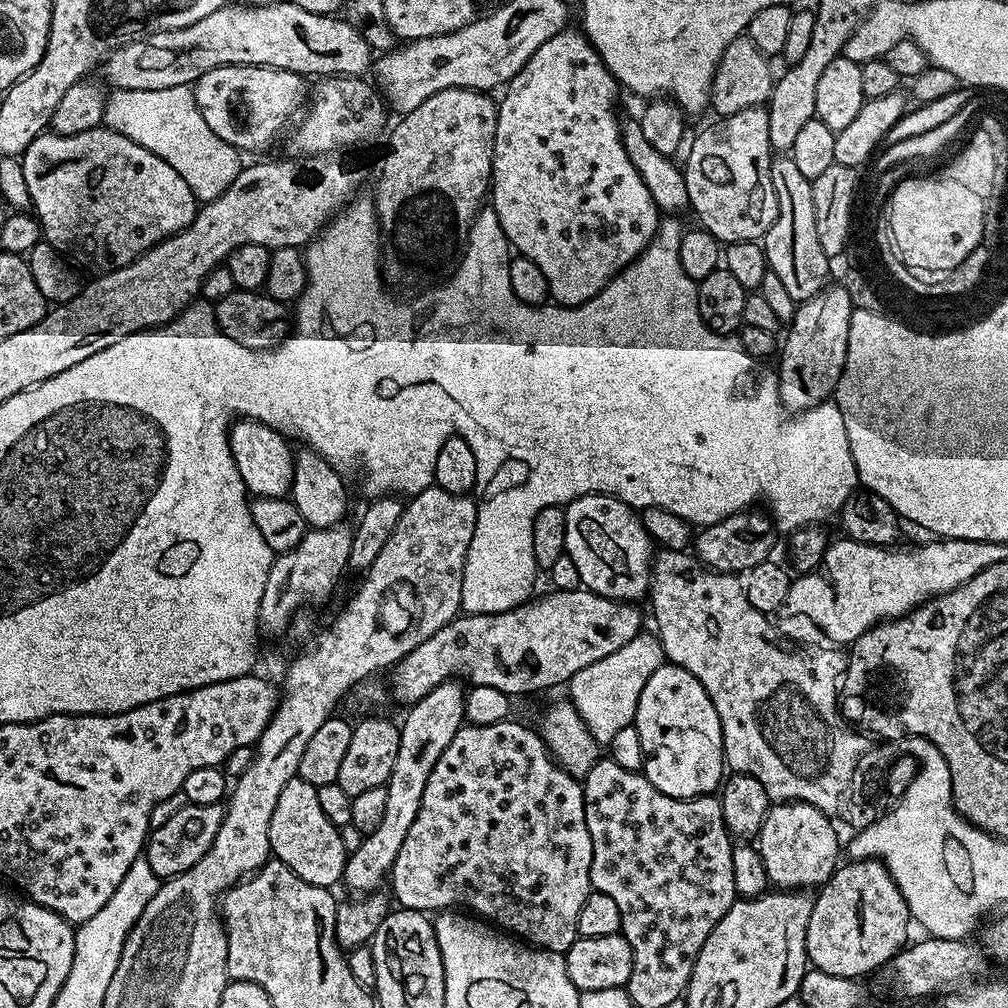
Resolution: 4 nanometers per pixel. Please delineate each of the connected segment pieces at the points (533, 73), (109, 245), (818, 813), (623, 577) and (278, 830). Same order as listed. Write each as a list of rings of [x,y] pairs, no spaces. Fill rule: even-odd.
[[[565,30],[554,38],[550,38],[550,42],[542,42],[542,46],[534,50],[526,66],[522,66],[522,70],[515,78],[509,80],[503,89],[504,101],[501,99],[496,109],[496,145],[490,181],[490,206],[498,214],[498,222],[502,222],[502,230],[506,234],[509,245],[519,255],[530,258],[530,262],[534,262],[534,266],[538,266],[538,270],[546,274],[548,295],[560,306],[584,304],[590,298],[597,296],[623,268],[628,267],[648,249],[652,239],[656,237],[662,219],[662,213],[657,208],[654,198],[650,198],[650,190],[646,190],[646,182],[642,182],[638,170],[634,170],[634,162],[630,162],[626,154],[626,146],[622,144],[621,117],[616,116],[618,83],[583,31],[572,31]]]
[[[101,126],[86,130],[82,134],[70,134],[69,136],[45,134],[39,136],[38,138],[34,138],[34,142],[30,142],[28,149],[22,153],[20,165],[22,166],[22,174],[26,182],[26,190],[30,190],[30,198],[32,199],[30,208],[36,219],[40,222],[43,239],[51,248],[56,249],[61,254],[72,252],[73,257],[71,256],[71,259],[81,269],[93,268],[93,273],[96,274],[113,272],[130,262],[134,262],[137,256],[148,251],[149,248],[152,248],[156,244],[161,244],[164,240],[169,240],[171,236],[176,236],[183,228],[188,228],[198,211],[198,201],[194,193],[190,190],[190,186],[186,186],[186,178],[182,178],[182,174],[178,174],[178,170],[174,170],[174,166],[170,166],[170,162],[158,158],[158,154],[154,154],[150,150],[138,146],[138,142],[134,142],[130,138],[118,134],[113,128]]]
[[[801,800],[776,802],[769,807],[766,818],[760,827],[758,847],[760,857],[766,866],[769,881],[780,890],[816,890],[831,878],[838,867],[836,859],[842,856],[842,840],[836,837],[833,821],[822,810],[812,804],[803,804]]]
[[[579,496],[564,508],[566,518],[565,553],[578,566],[580,583],[590,592],[611,600],[640,602],[652,586],[654,541],[639,515],[615,496]]]
[[[299,774],[286,782],[278,797],[278,806],[274,806],[274,818],[270,818],[272,856],[298,874],[298,878],[319,888],[331,889],[332,884],[339,885],[344,879],[346,848],[344,852],[344,840],[340,836],[343,836],[341,829],[334,827],[330,818],[322,814],[316,787]]]

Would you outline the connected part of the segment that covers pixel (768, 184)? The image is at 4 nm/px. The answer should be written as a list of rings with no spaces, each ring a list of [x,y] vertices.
[[[767,107],[738,110],[738,114],[726,116],[715,121],[709,128],[704,128],[687,145],[688,157],[682,160],[682,171],[688,203],[702,228],[725,245],[739,240],[759,241],[770,230],[778,214],[778,198],[770,178],[774,159],[774,149],[770,146],[770,118]]]

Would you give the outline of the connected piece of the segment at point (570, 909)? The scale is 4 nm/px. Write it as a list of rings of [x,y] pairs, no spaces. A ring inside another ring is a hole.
[[[515,718],[499,720],[488,726],[468,724],[460,728],[454,742],[446,746],[442,758],[438,758],[438,766],[434,766],[430,774],[430,782],[426,782],[426,790],[422,794],[422,806],[418,806],[418,818],[414,818],[414,826],[410,826],[410,834],[406,834],[406,842],[402,842],[402,850],[398,850],[398,858],[394,858],[394,866],[390,873],[390,884],[392,880],[390,892],[399,907],[425,914],[436,914],[441,910],[467,910],[529,945],[564,954],[578,939],[576,930],[578,913],[582,911],[582,902],[586,902],[588,893],[593,891],[590,878],[591,861],[592,843],[590,830],[586,826],[584,785],[577,777],[570,775],[564,767],[556,763],[556,759],[544,745],[539,731],[535,727],[527,728],[526,725],[519,724]]]

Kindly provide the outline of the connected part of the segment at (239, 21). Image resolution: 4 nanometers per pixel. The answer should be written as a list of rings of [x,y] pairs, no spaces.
[[[290,2],[284,4],[260,4],[257,8],[247,8],[244,4],[225,3],[223,8],[206,14],[202,22],[178,30],[166,30],[158,34],[142,36],[112,49],[102,65],[103,83],[109,89],[128,90],[170,90],[170,86],[195,85],[199,76],[218,66],[231,64],[257,64],[267,68],[285,68],[305,78],[339,78],[342,76],[363,77],[364,71],[374,64],[373,45],[351,24],[350,21],[333,14],[310,14],[302,6]]]

